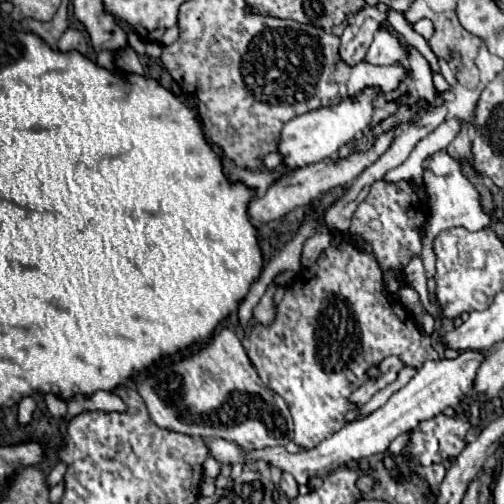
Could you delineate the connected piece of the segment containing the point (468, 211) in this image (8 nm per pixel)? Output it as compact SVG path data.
M438 150L428 156L428 166L424 168L424 188L428 194L428 222L422 236L422 262L426 270L426 278L432 278L436 274L436 254L434 254L434 238L452 226L464 226L468 230L480 230L484 226L490 226L488 214L480 208L480 198L476 188L472 188L470 180L460 172L460 164L446 152Z

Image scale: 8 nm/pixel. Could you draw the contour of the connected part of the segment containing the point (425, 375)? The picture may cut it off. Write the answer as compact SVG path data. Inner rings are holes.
M460 352L460 356L456 360L436 360L436 362L426 362L416 376L398 392L394 392L390 396L390 400L378 408L376 412L372 412L368 418L364 420L356 420L346 424L342 430L338 430L336 434L332 434L328 440L320 442L314 450L300 450L298 454L290 454L286 452L284 446L276 446L276 448L260 448L260 450L246 450L240 448L238 444L232 444L228 440L206 440L206 448L210 452L210 456L220 462L220 464L228 464L228 466L248 466L252 462L266 462L272 468L278 468L280 472L290 472L298 484L306 484L310 478L314 476L328 476L330 470L336 470L340 466L348 466L354 464L362 458L368 458L372 454L380 454L386 452L390 442L400 436L402 432L414 430L420 422L434 418L440 412L446 412L448 408L454 408L458 404L462 404L474 376L476 370L480 366L480 362L484 360L484 352Z

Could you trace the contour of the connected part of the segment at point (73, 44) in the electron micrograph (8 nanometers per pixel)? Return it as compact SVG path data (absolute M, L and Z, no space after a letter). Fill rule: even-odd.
M68 28L62 38L58 40L58 50L78 50L82 54L86 54L86 48L88 48L88 42L84 38L84 34L78 30L78 28Z

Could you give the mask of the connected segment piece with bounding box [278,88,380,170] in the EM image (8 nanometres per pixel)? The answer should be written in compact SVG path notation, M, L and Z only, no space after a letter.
M364 88L356 96L342 100L336 106L322 106L314 112L306 112L292 118L288 124L284 124L280 136L278 152L284 156L284 166L294 170L294 168L304 168L308 164L316 164L340 152L340 148L344 148L348 142L360 140L364 130L368 130L372 122L372 114L376 110L374 102L378 96L380 96L380 88Z

